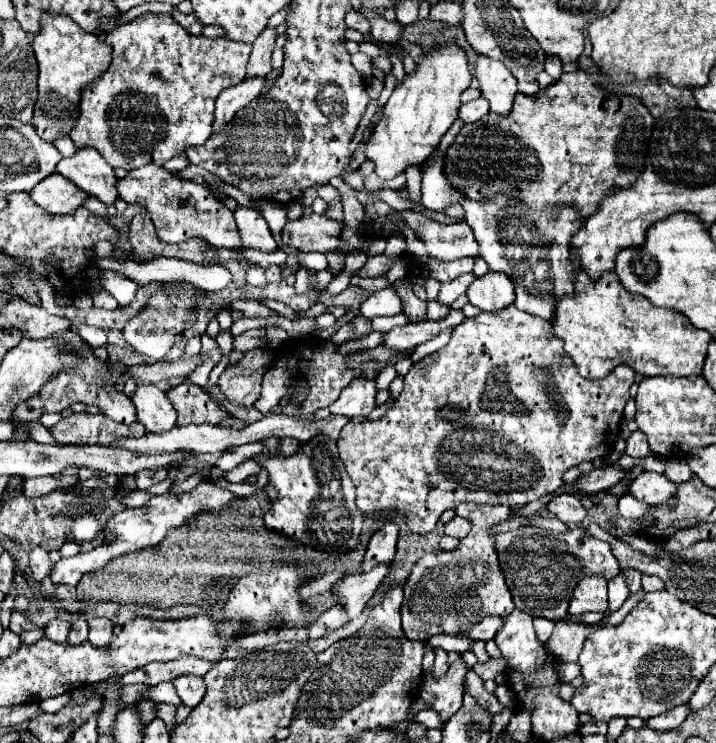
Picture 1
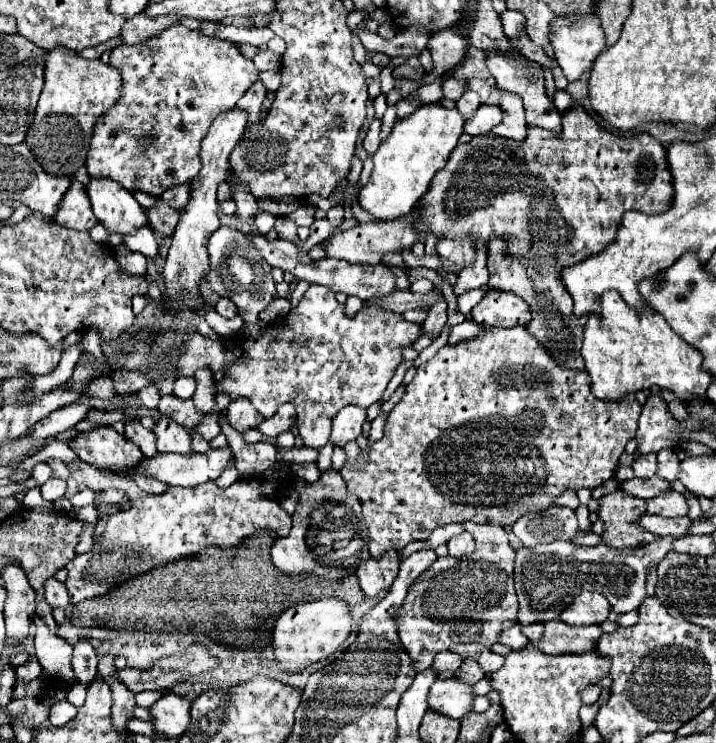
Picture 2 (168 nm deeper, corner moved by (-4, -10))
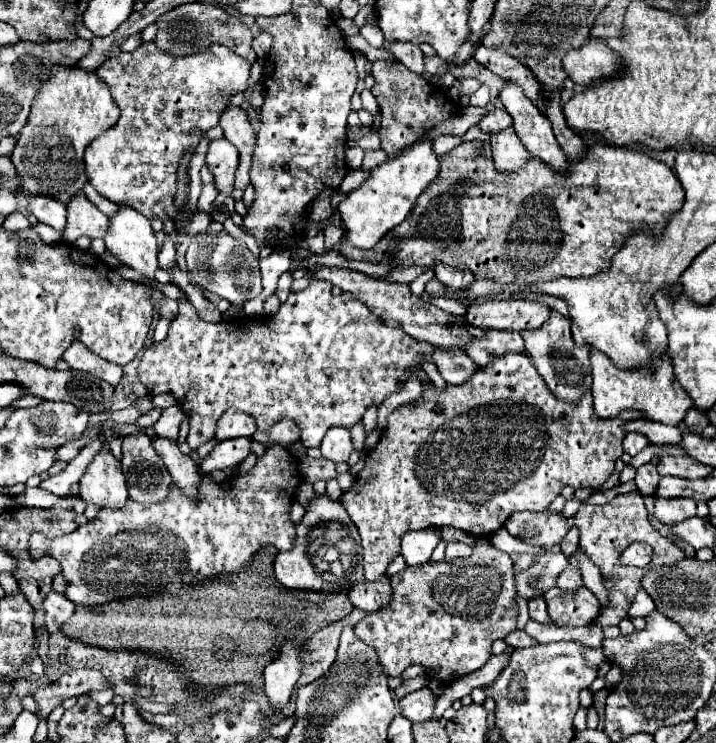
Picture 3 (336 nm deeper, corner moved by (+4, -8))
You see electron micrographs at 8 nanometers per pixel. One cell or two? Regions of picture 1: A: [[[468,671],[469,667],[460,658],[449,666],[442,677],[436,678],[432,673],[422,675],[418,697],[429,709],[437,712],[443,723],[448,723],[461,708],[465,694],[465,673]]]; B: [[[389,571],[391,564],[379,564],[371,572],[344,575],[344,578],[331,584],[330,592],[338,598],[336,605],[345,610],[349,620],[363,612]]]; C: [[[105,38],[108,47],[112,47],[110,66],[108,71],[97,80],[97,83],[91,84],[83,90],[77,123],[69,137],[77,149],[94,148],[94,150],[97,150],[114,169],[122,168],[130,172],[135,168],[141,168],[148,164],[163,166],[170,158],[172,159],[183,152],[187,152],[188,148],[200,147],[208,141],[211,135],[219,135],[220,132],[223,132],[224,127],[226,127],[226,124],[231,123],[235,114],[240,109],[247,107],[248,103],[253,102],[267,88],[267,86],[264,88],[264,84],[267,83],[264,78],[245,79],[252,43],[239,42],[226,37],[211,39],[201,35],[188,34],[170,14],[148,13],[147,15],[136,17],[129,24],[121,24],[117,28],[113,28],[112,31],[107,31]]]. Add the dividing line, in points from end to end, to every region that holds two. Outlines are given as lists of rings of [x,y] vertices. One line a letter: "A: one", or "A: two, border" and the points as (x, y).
A: one
B: one
C: two, border (244, 78), (236, 85), (224, 89), (215, 99), (212, 112), (212, 134)

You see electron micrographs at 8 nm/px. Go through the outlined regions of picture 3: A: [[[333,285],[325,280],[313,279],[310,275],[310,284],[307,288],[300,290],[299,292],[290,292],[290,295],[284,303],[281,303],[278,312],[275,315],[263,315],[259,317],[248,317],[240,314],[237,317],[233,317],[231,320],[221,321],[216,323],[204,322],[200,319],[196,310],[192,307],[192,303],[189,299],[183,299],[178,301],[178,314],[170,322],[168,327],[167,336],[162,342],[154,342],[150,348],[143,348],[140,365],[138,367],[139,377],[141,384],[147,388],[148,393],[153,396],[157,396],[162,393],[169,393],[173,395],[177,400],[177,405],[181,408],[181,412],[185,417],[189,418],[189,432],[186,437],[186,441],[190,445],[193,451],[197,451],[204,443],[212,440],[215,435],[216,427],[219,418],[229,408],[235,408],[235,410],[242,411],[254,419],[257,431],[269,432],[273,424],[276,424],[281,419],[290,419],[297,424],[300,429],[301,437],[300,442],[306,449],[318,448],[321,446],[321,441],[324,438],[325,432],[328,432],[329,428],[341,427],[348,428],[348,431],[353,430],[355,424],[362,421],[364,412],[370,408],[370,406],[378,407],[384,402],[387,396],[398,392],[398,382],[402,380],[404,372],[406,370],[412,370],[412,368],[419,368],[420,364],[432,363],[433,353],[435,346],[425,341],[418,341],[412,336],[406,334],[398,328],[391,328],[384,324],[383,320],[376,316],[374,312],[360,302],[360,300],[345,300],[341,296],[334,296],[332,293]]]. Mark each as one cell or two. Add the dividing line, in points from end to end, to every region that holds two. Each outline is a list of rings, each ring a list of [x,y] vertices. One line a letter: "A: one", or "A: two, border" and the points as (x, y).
A: one

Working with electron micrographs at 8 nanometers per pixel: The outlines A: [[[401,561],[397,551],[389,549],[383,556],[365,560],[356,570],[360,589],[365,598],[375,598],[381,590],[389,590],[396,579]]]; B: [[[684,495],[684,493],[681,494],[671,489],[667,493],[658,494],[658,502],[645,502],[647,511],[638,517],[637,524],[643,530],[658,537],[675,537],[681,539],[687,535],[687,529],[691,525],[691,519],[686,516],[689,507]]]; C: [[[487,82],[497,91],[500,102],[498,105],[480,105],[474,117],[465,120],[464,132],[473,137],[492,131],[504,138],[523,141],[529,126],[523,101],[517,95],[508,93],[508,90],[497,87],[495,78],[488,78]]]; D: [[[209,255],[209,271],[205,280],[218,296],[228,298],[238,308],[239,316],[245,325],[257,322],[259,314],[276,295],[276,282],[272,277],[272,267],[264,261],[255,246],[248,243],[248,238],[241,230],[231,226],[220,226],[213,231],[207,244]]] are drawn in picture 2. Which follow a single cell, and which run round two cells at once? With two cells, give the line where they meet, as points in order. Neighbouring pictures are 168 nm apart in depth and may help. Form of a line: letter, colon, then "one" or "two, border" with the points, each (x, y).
A: one
B: two, border (647, 510), (649, 513), (665, 517), (685, 516)
C: two, border (498, 105), (501, 119), (490, 130)
D: one

